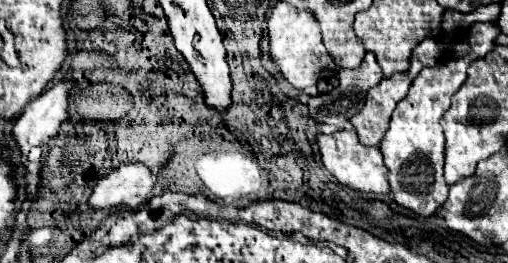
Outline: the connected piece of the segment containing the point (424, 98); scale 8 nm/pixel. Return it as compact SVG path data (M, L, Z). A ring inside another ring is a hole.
M423 68L414 78L412 88L404 100L396 106L390 128L382 138L380 152L384 154L384 164L390 174L392 198L420 216L432 216L448 198L448 188L442 174L444 164L444 134L442 134L442 114L450 108L452 96L458 92L466 76L450 74L450 68Z

